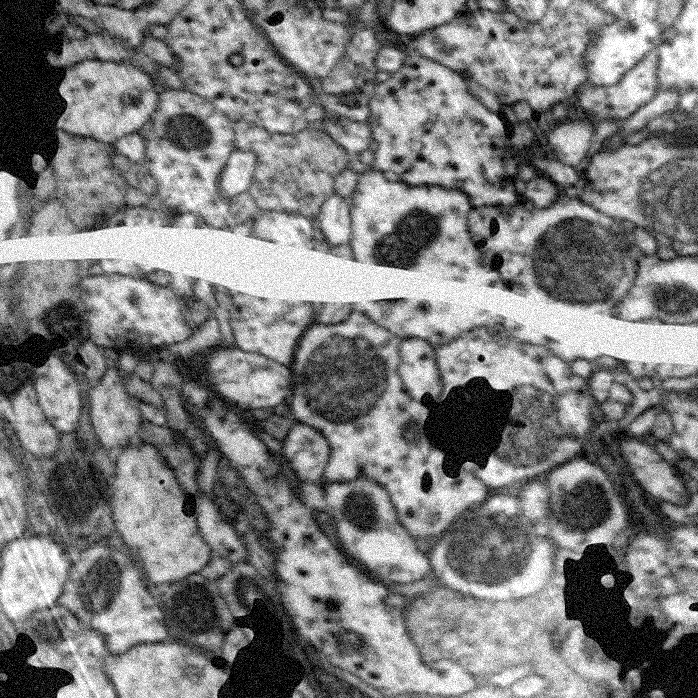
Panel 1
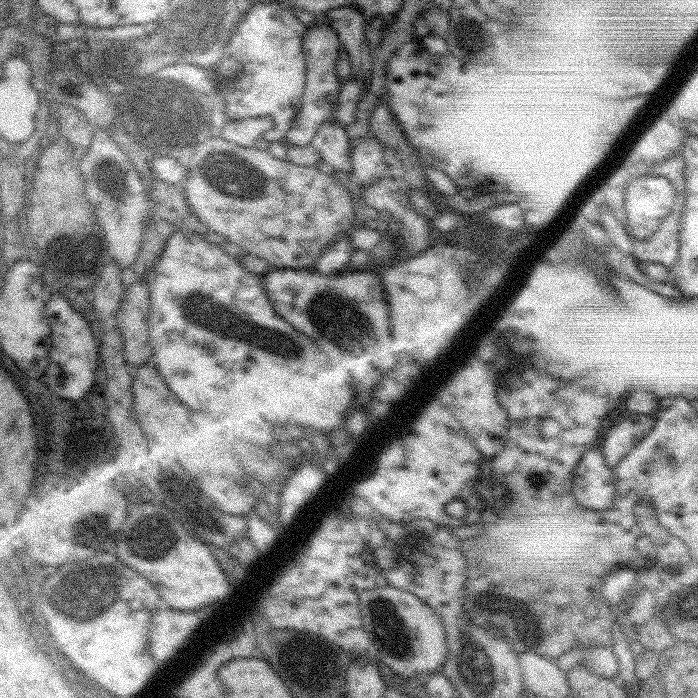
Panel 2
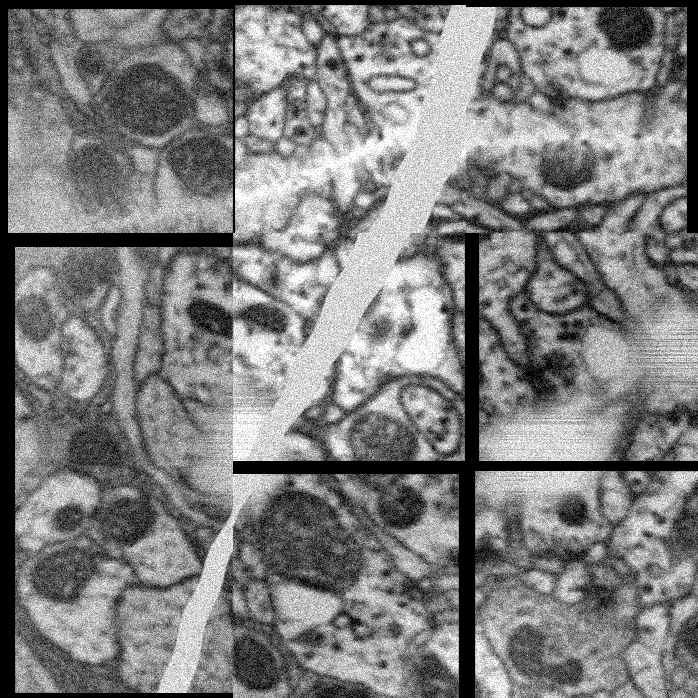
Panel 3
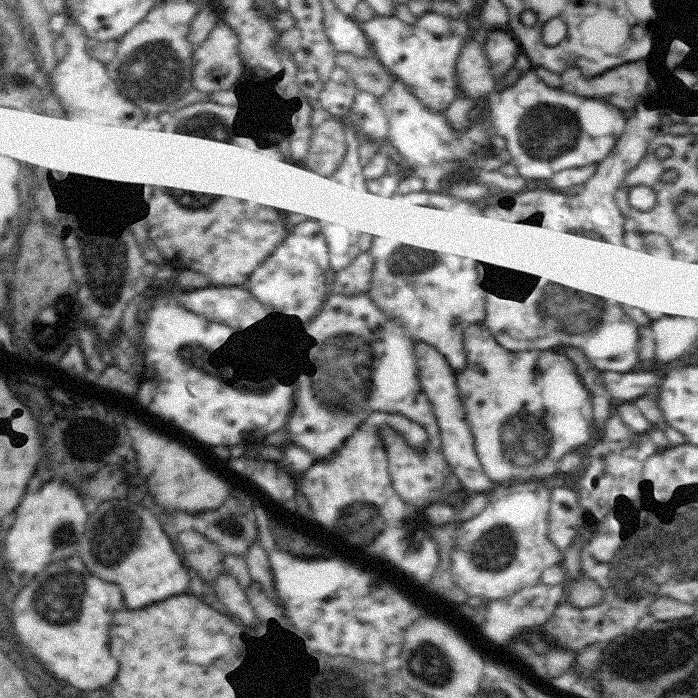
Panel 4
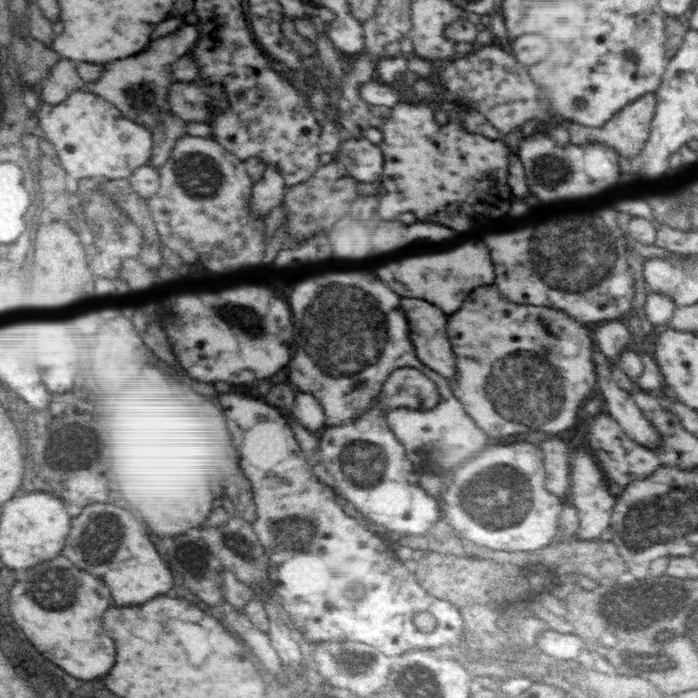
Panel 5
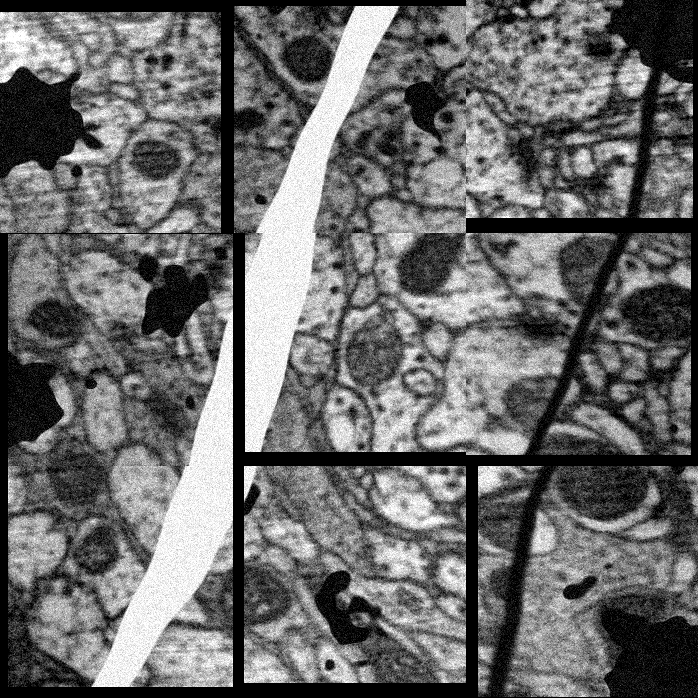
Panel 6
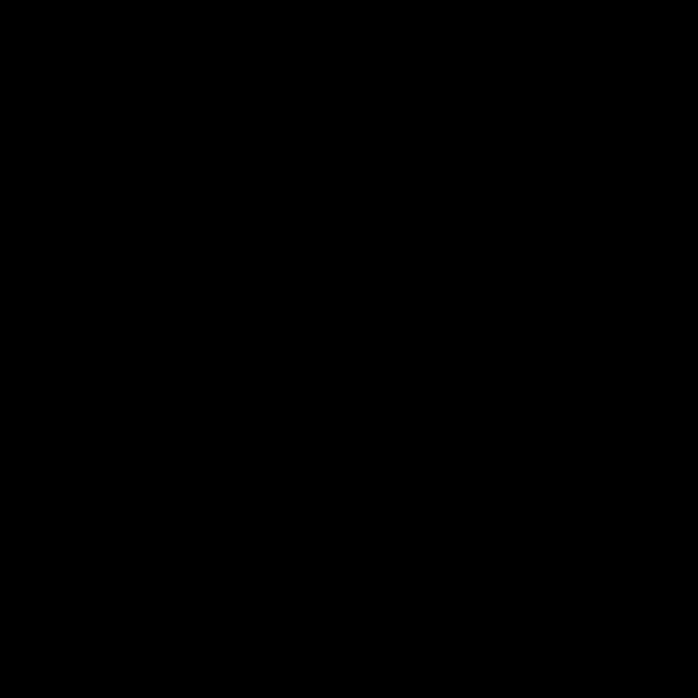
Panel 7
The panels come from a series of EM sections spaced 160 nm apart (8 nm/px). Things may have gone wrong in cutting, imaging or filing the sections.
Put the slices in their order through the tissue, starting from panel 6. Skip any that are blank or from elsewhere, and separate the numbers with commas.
6, 1, 5, 4, 3, 2

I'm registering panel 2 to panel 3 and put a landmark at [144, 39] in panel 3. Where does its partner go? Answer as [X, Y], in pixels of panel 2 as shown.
[156, 43]

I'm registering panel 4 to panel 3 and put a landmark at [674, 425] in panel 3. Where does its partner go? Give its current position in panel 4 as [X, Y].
[635, 459]

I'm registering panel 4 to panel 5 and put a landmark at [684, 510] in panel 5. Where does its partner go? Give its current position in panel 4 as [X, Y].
[676, 553]

